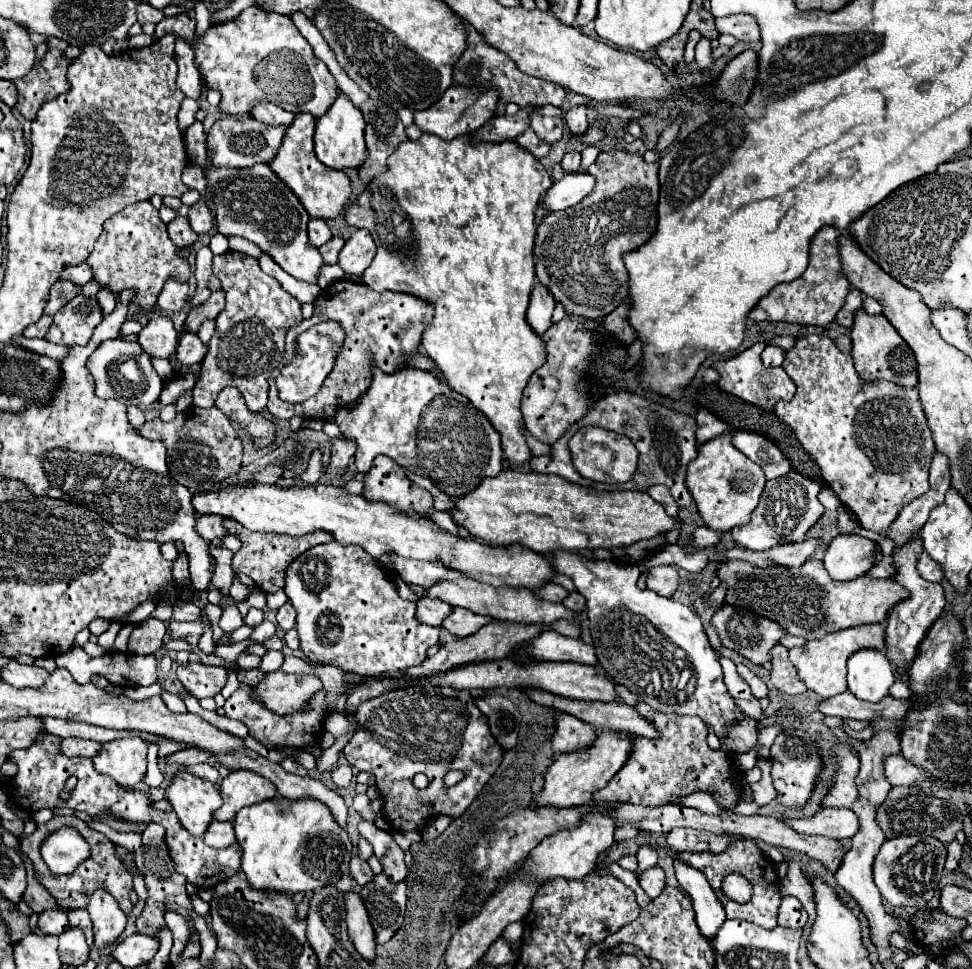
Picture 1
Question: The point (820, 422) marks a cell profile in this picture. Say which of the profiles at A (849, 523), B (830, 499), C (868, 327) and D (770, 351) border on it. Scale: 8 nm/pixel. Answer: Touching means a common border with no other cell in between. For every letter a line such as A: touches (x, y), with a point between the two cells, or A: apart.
A: touches (852, 512)
B: touches (834, 491)
C: touches (877, 378)
D: touches (784, 358)

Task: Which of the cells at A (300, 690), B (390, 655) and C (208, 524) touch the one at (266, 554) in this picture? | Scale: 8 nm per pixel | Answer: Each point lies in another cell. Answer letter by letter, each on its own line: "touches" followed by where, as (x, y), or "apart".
A: apart
B: touches (300, 555)
C: touches (224, 527)

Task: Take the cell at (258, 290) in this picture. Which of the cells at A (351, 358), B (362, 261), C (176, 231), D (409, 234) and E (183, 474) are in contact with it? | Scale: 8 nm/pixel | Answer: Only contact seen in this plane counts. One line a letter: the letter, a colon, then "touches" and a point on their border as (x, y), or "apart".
A: touches (285, 336)
B: apart
C: apart
D: apart
E: touches (203, 407)

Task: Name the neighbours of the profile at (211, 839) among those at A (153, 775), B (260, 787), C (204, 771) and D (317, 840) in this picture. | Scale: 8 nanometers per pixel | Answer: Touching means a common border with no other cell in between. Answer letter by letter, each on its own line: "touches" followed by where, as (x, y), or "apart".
A: apart
B: touches (222, 820)
C: apart
D: touches (234, 832)

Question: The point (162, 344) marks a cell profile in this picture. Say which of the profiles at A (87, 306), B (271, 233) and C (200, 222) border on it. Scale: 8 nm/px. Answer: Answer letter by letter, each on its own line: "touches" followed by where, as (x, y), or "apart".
A: apart
B: apart
C: apart

